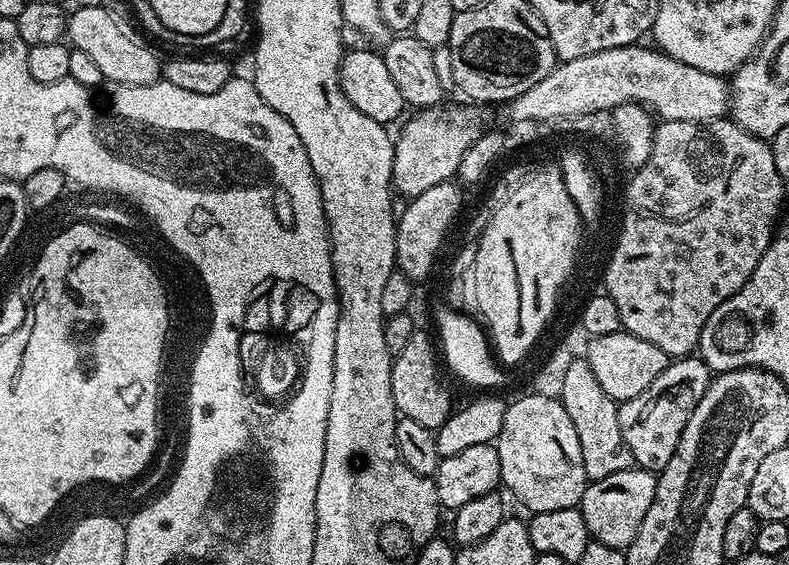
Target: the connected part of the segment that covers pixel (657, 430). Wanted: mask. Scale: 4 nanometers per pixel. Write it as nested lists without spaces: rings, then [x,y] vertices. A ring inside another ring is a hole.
[[[699,355],[681,356],[673,359],[634,398],[623,401],[618,407],[618,426],[622,426],[622,438],[626,446],[630,446],[630,454],[634,454],[636,464],[647,472],[658,474],[674,458],[674,450],[678,446],[678,438],[682,438],[682,430],[686,430],[686,422],[696,408],[696,403],[708,389],[710,373]]]

